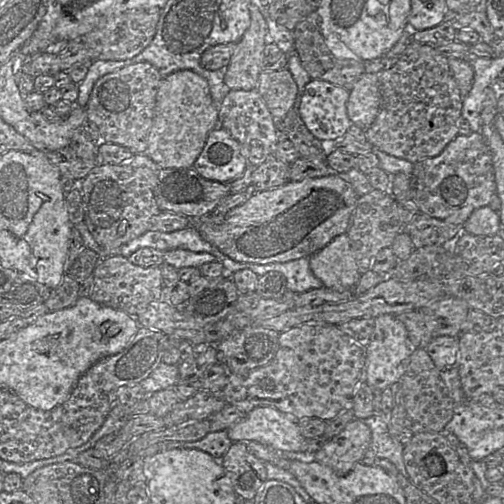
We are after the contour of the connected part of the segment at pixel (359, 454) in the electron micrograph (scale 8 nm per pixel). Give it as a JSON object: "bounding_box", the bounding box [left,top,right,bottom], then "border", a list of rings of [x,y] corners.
{"bounding_box":[313,418,371,475],"border":[[[354,418],[345,428],[336,436],[329,439],[328,442],[318,450],[313,456],[314,460],[331,468],[337,475],[347,475],[355,466],[361,462],[365,452],[371,446],[371,430],[363,420]]]}

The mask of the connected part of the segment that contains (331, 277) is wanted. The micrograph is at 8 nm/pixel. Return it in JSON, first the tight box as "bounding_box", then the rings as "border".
{"bounding_box":[309,234,361,291],"border":[[[347,234],[335,237],[323,249],[310,256],[309,265],[324,287],[338,291],[353,288],[361,277]]]}

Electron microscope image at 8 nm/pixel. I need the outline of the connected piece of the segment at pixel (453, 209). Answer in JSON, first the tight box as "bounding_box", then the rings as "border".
{"bounding_box":[411,133,497,226],"border":[[[481,133],[457,135],[439,155],[415,163],[411,174],[411,198],[416,201],[421,214],[457,226],[463,226],[474,210],[489,205],[494,195],[497,194],[492,154]]]}

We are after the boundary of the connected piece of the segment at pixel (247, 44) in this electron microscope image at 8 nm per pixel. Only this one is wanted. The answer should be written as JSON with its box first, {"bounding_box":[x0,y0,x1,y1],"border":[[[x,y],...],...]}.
{"bounding_box":[224,2,270,90],"border":[[[253,2],[249,6],[250,26],[242,38],[236,44],[236,49],[227,66],[224,82],[230,90],[253,90],[258,86],[261,64],[265,46],[270,41],[268,37],[268,26],[260,8]]]}

